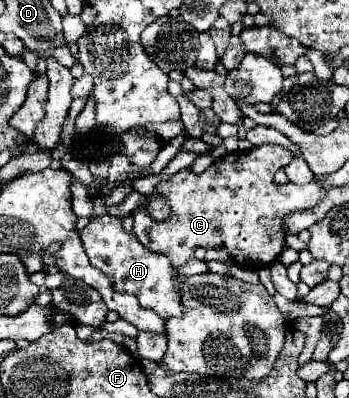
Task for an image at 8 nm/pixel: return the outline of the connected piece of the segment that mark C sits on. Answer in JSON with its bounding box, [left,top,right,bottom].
[133,144,325,266]

